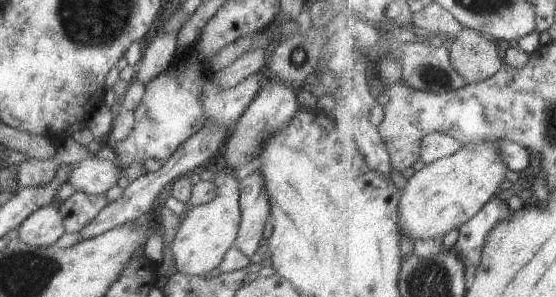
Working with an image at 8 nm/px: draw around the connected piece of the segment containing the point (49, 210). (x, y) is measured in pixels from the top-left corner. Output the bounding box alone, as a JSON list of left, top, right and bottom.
[18,204,66,246]

